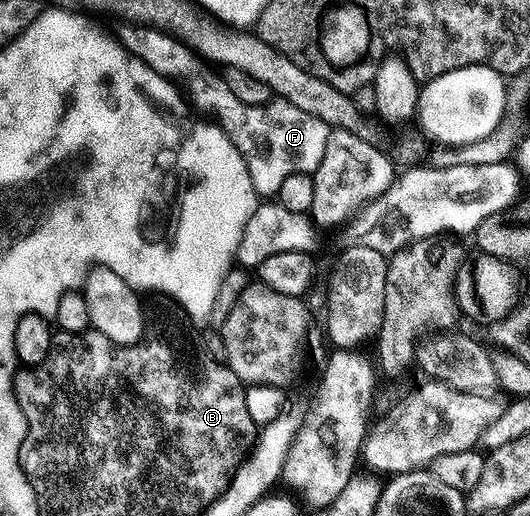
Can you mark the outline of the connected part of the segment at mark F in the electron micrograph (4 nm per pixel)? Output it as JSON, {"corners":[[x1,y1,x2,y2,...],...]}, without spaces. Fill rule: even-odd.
{"corners":[[124,23,119,26,118,40,124,48,141,57,150,68,158,71,166,79,177,77,184,81,192,101,204,113,213,113,215,124,238,147,242,159,246,159,246,167,250,171,250,183,254,183,257,198,275,198,278,187,289,175,316,172,318,163,322,163,322,155,326,151,330,126,322,123,314,115,306,115,294,103,283,99,269,99,261,105,242,103,226,87,223,76,219,72,211,73,205,62,197,57,187,45,184,45,168,33,160,29,150,29,146,25]]}

